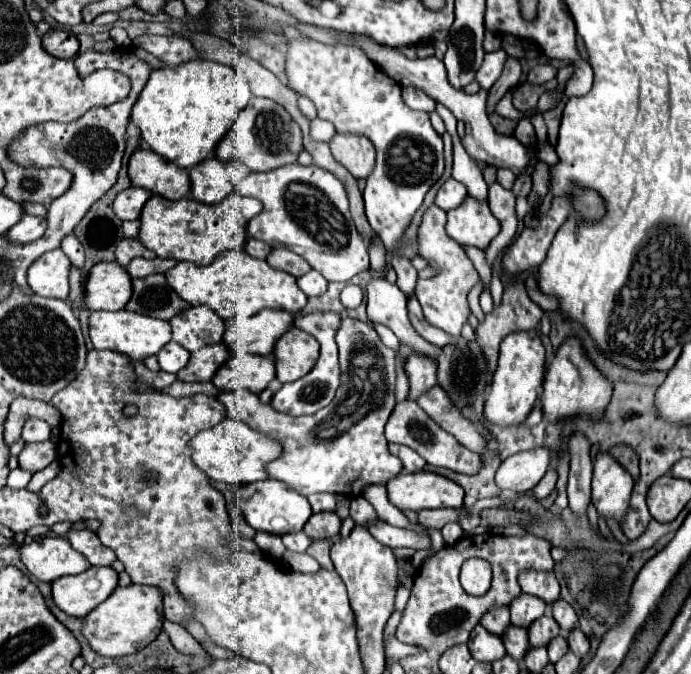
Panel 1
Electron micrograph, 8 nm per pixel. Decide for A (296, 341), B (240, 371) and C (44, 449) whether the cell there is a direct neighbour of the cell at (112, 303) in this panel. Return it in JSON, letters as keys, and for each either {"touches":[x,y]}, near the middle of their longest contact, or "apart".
{"A":"apart","B":"apart","C":"apart"}

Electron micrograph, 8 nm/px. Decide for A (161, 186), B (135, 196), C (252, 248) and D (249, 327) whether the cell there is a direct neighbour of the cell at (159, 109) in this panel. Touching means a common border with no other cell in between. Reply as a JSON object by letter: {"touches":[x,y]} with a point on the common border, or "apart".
{"A":{"touches":[168,160]},"B":"apart","C":"apart","D":"apart"}

